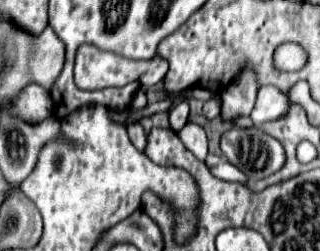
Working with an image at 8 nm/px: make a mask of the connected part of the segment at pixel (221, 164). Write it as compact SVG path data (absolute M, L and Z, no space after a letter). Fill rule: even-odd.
M209 154L207 160L205 160L209 172L215 176L215 178L221 178L221 180L227 180L227 182L239 182L239 184L245 184L247 182L247 176L235 168L233 164L229 164L223 156L215 156L215 154Z

